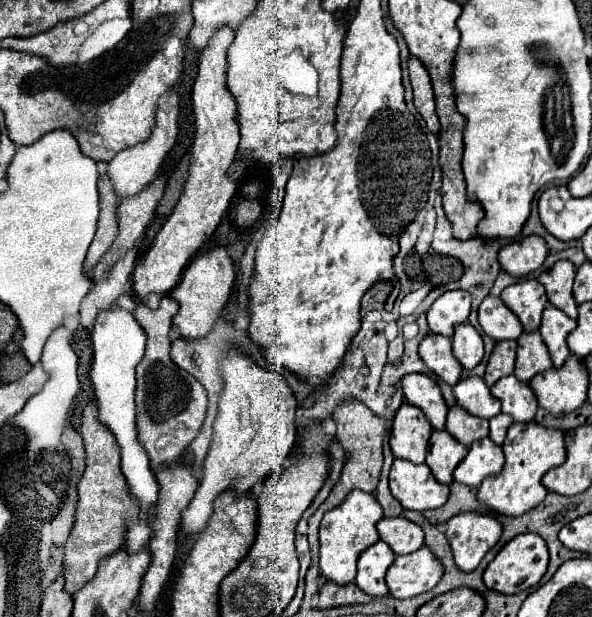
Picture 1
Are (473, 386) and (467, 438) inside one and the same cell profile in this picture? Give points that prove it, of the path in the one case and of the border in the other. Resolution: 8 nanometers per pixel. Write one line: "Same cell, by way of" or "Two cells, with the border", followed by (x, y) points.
Two cells, with the border (457, 405), (460, 408), (463, 408), (466, 412), (468, 412), (469, 415), (477, 416), (481, 419), (489, 419)

